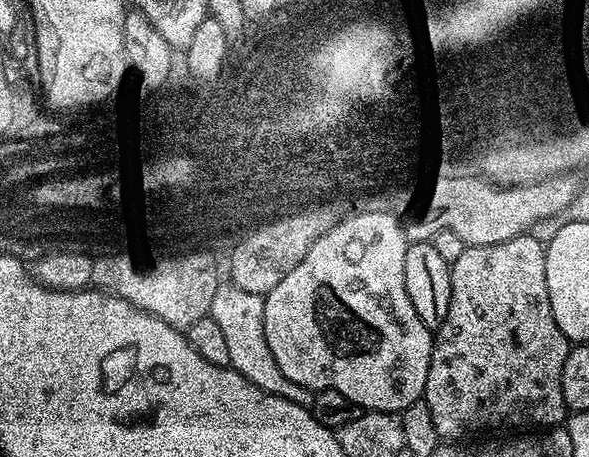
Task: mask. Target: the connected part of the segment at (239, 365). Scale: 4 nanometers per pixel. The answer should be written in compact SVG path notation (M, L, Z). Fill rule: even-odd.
M234 284L220 285L217 296L213 296L213 304L209 317L221 327L225 336L226 347L229 348L230 369L249 379L253 385L269 392L271 395L281 396L283 399L293 400L294 403L305 407L312 407L316 393L303 385L293 384L279 368L277 360L273 360L273 352L269 352L269 344L265 340L265 308L264 295L245 292Z

